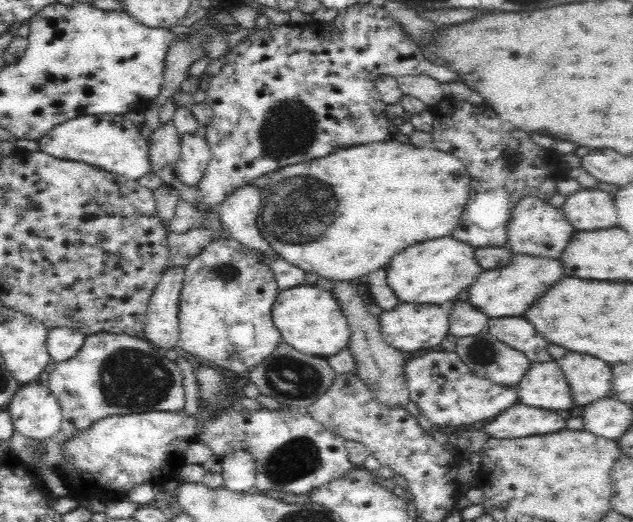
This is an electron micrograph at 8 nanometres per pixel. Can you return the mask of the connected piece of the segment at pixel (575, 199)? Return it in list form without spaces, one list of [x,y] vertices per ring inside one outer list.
[[[566,190],[566,198],[560,209],[577,231],[615,226],[617,211],[613,197],[601,190]]]

